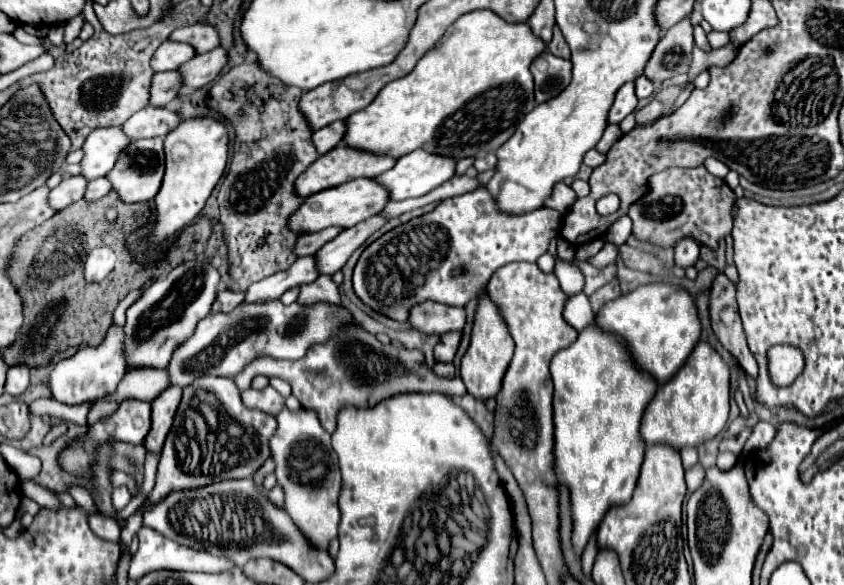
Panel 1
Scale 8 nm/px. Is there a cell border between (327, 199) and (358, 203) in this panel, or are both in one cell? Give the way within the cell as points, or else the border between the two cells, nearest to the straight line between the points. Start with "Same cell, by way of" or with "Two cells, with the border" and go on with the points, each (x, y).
Same cell, by way of (357, 202)

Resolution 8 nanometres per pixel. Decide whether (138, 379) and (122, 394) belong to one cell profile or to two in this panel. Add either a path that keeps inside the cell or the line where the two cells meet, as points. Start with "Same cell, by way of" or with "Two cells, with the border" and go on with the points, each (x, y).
Same cell, by way of (130, 387)

